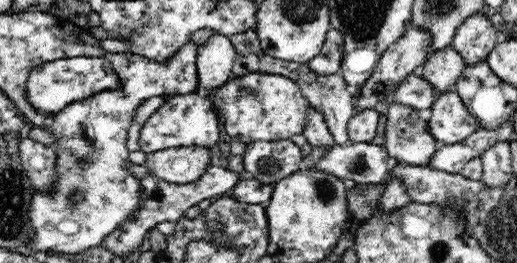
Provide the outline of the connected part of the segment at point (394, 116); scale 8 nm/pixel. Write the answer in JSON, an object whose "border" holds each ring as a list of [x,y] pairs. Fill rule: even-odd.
{"border":[[[393,101],[387,108],[387,124],[385,128],[384,147],[387,149],[391,161],[396,161],[400,165],[428,166],[431,157],[438,147],[438,141],[432,137],[429,122],[420,119],[417,110],[400,102]]]}

